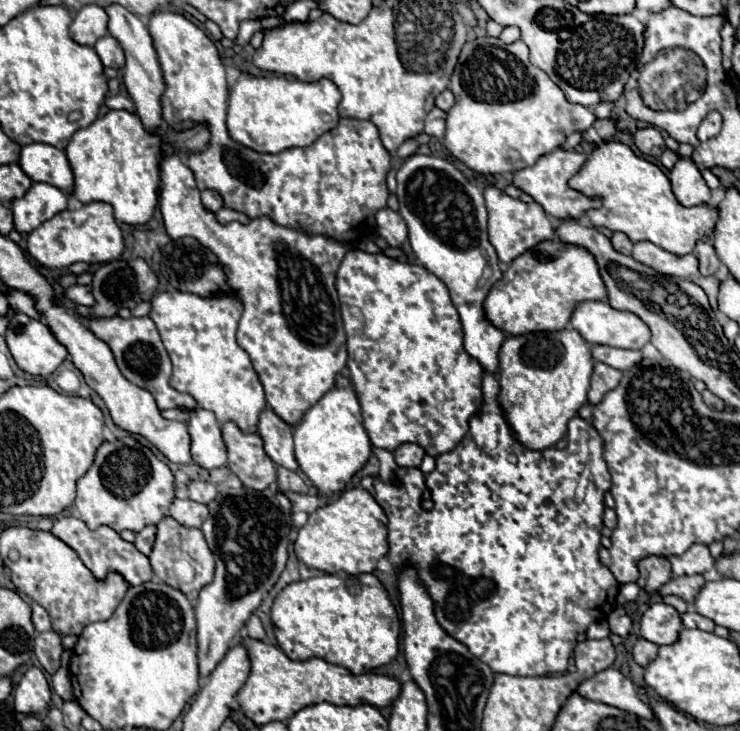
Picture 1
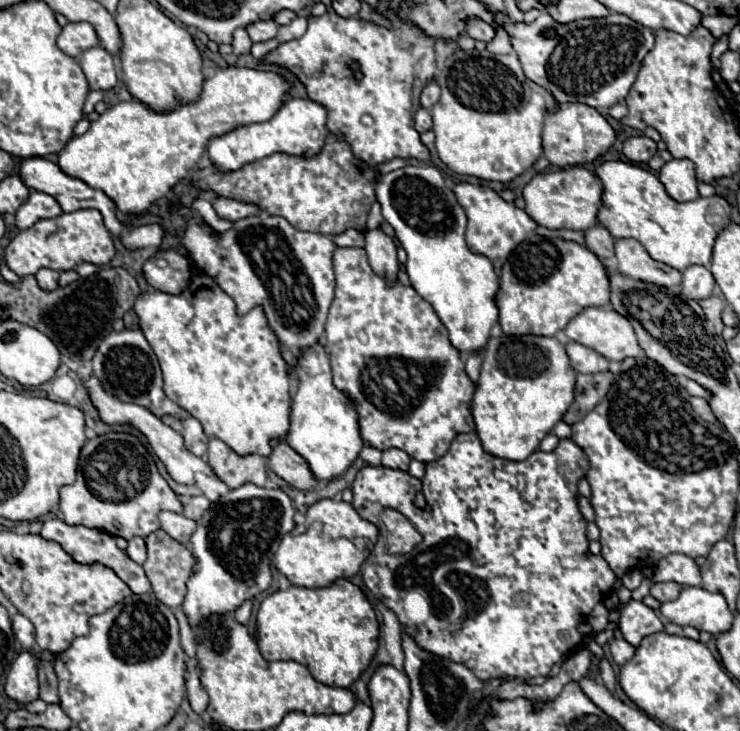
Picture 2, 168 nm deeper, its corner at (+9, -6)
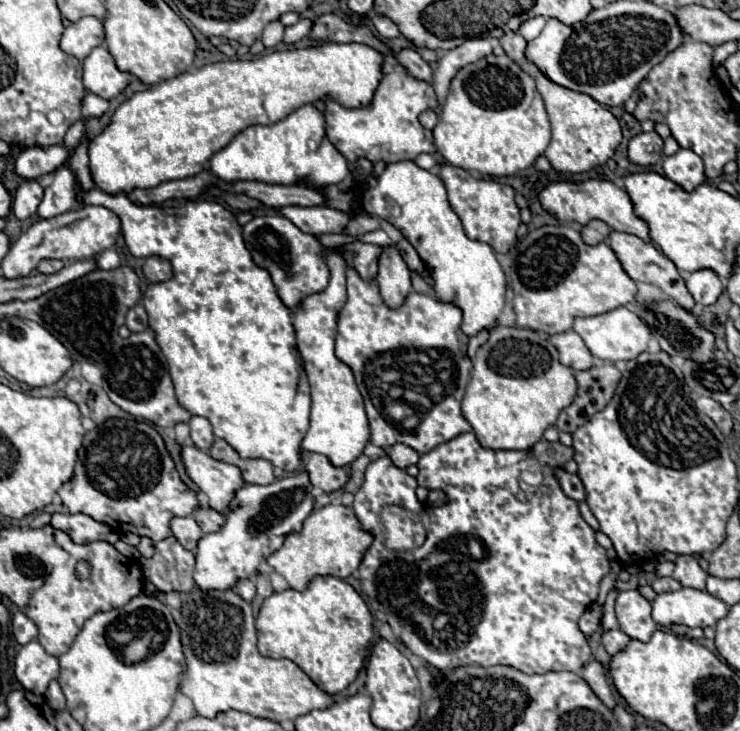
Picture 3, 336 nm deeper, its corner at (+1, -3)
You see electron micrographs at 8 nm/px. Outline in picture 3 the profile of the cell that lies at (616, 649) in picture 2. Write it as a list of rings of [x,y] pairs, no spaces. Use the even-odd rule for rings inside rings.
[[[607,631],[607,633],[603,633],[601,635],[601,639],[603,639],[603,645],[605,645],[605,649],[607,649],[607,653],[609,655],[617,655],[619,651],[623,651],[627,645],[629,645],[629,635],[625,635],[623,631]]]

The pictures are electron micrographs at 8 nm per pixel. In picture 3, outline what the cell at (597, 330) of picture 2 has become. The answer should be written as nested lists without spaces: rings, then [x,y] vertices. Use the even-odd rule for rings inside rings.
[[[617,307],[613,311],[601,313],[601,315],[593,315],[593,317],[577,317],[573,323],[573,331],[577,331],[585,345],[591,349],[591,353],[597,359],[607,359],[607,361],[629,361],[631,357],[637,357],[639,353],[643,353],[649,345],[651,333],[649,329],[643,325],[643,321],[627,307]]]

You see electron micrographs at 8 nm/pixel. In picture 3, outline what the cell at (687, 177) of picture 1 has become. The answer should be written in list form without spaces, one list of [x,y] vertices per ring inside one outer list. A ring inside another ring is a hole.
[[[679,149],[675,155],[663,159],[665,175],[685,191],[693,191],[707,181],[703,161],[691,149]]]

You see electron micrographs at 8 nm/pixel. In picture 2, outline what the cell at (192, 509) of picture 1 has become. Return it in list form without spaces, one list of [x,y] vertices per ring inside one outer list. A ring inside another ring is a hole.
[[[161,512],[159,522],[161,522],[161,530],[165,530],[173,540],[177,540],[183,546],[189,546],[189,538],[197,528],[195,520],[189,520],[177,512]]]

